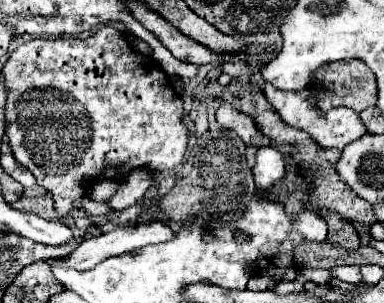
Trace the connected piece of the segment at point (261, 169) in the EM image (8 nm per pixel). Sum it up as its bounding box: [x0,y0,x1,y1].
[252,147,284,187]

